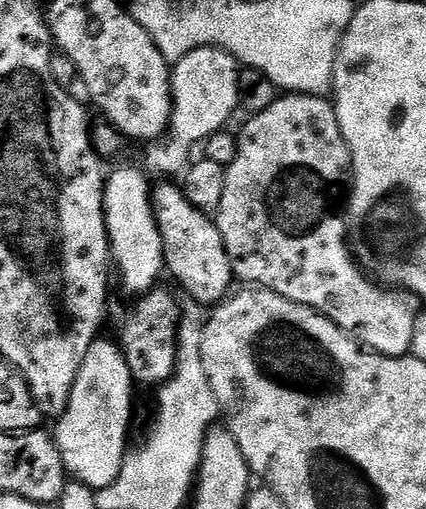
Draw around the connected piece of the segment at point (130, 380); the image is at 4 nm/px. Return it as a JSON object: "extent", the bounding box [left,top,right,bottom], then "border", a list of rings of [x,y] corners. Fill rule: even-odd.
{"extent":[52,337,136,491],"border":[[[105,337],[94,339],[81,362],[80,372],[73,383],[72,397],[69,398],[65,413],[55,422],[56,431],[52,433],[66,472],[75,482],[86,484],[99,491],[107,488],[119,476],[128,450],[128,429],[132,417],[134,387],[136,388],[136,380],[122,353],[122,348],[111,338],[110,340]]]}

